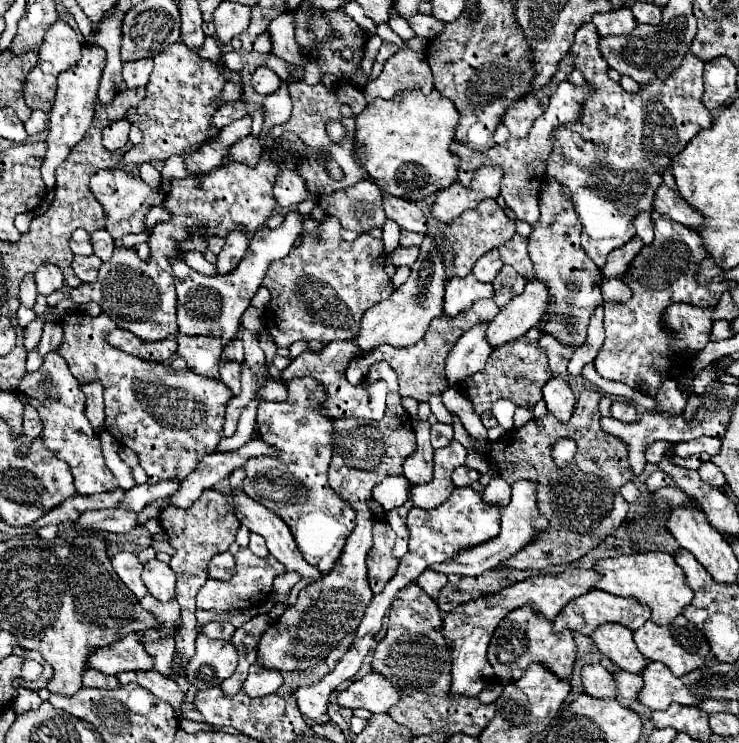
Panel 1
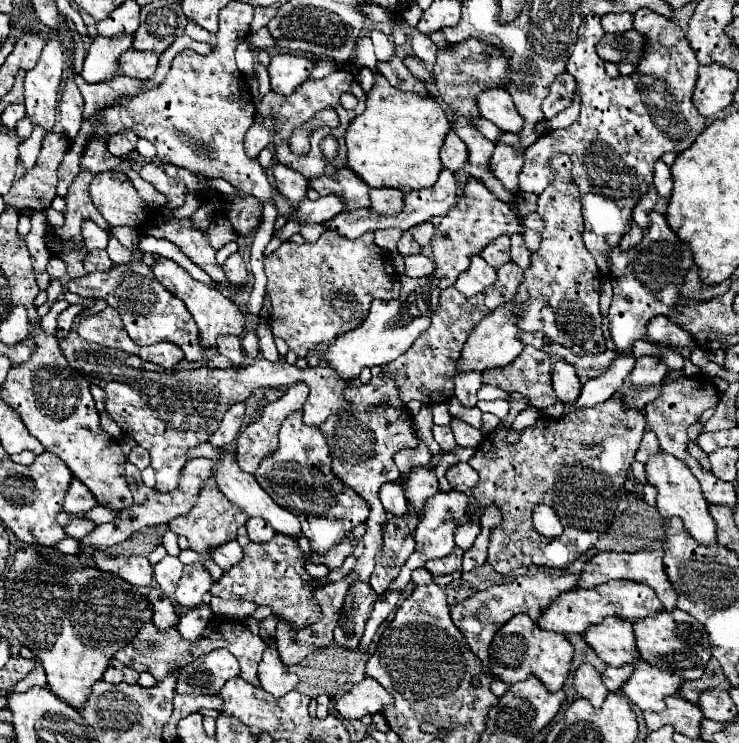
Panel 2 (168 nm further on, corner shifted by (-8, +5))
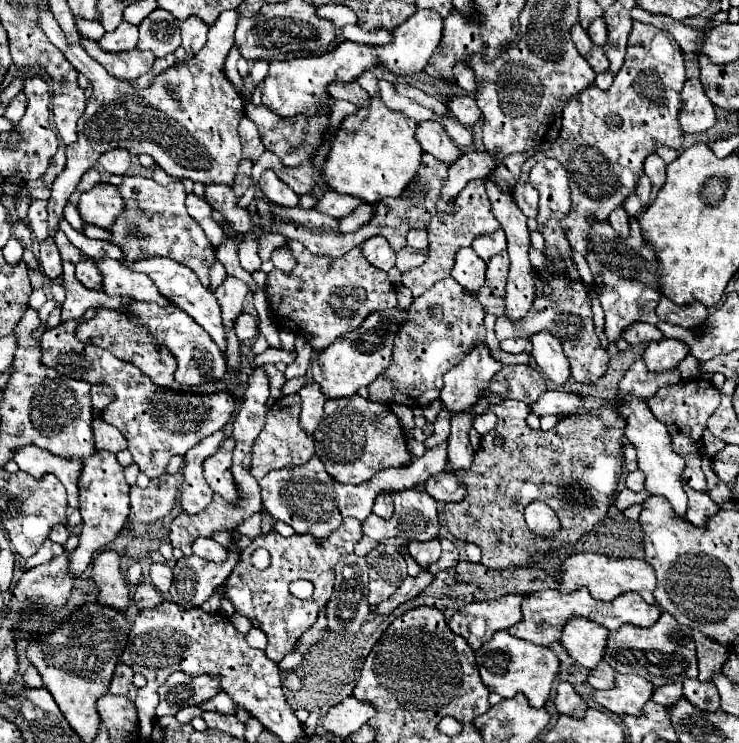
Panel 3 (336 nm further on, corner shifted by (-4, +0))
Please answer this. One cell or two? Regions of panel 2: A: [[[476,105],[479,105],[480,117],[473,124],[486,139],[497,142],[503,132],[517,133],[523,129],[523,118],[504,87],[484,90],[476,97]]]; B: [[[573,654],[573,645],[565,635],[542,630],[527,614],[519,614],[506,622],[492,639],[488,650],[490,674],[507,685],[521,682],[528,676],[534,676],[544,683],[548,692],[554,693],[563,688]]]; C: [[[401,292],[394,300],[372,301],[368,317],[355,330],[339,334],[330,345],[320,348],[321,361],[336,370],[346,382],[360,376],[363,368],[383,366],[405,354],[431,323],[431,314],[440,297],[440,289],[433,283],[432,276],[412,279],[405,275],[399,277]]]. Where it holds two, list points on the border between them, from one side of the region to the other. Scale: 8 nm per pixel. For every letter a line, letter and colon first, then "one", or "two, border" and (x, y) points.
A: two, border (480, 117), (489, 119), (502, 132)
B: one
C: one

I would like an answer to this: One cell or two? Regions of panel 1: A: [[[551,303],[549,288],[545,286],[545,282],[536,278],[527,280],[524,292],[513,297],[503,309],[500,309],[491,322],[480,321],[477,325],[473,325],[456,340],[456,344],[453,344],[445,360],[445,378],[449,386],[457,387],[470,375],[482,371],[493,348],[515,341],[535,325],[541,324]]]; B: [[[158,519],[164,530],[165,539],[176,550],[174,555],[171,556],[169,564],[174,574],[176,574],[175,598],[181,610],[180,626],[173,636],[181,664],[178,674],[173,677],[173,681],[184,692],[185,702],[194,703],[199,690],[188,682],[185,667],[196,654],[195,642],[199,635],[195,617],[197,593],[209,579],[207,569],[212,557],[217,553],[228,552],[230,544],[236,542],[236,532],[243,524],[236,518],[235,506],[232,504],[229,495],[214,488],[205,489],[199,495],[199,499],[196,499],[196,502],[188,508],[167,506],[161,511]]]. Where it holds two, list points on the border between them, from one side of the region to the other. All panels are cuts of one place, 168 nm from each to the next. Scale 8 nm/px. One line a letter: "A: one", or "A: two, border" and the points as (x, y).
A: two, border (491, 322), (487, 326), (484, 336), (492, 348)
B: one

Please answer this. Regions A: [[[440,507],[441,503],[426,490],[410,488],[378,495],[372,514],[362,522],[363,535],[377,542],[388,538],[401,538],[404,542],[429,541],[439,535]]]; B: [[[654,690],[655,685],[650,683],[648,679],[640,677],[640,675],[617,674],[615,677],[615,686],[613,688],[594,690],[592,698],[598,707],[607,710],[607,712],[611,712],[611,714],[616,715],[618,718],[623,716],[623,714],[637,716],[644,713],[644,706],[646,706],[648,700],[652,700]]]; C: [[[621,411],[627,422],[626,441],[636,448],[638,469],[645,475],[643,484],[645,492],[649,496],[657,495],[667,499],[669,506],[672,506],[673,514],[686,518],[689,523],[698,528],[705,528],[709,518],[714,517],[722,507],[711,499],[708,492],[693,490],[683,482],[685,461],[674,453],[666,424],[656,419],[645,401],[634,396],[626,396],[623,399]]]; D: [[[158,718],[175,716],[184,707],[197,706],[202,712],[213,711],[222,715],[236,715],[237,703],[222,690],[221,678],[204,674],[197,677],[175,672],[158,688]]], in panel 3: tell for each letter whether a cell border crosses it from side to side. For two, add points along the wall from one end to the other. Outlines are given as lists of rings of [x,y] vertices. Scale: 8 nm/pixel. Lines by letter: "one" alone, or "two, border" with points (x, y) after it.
A: two, border (389, 493), (393, 503), (391, 516), (382, 519), (372, 514)
B: one
C: two, border (683, 482), (682, 486), (687, 496), (686, 517)
D: two, border (223, 690), (220, 690), (197, 706)

